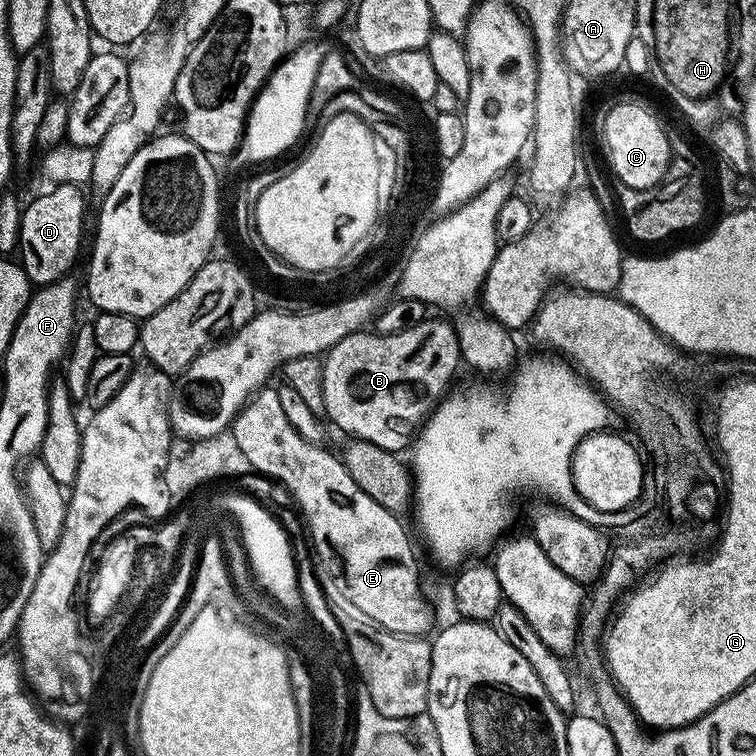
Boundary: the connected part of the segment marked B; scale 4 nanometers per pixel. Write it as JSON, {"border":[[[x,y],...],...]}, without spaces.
{"border":[[[426,316],[397,334],[382,335],[375,330],[352,332],[329,348],[323,357],[323,415],[329,416],[348,438],[368,441],[384,450],[401,453],[411,445],[423,421],[447,393],[448,384],[461,362],[455,325],[442,318]]]}

